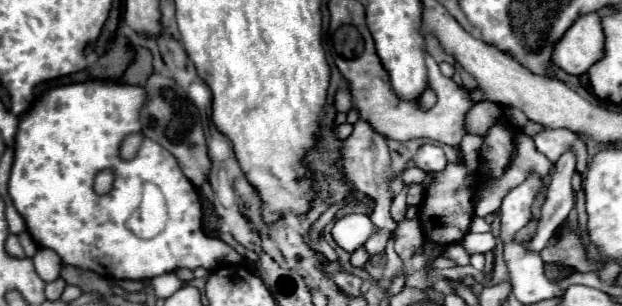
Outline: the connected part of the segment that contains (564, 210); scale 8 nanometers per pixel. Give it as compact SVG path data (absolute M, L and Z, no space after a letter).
M568 149L560 159L556 161L556 173L552 175L552 181L546 191L546 201L542 205L542 217L538 223L536 237L528 241L528 247L534 251L542 251L554 229L568 217L570 209L574 207L574 191L572 191L572 175L576 173L576 153Z

